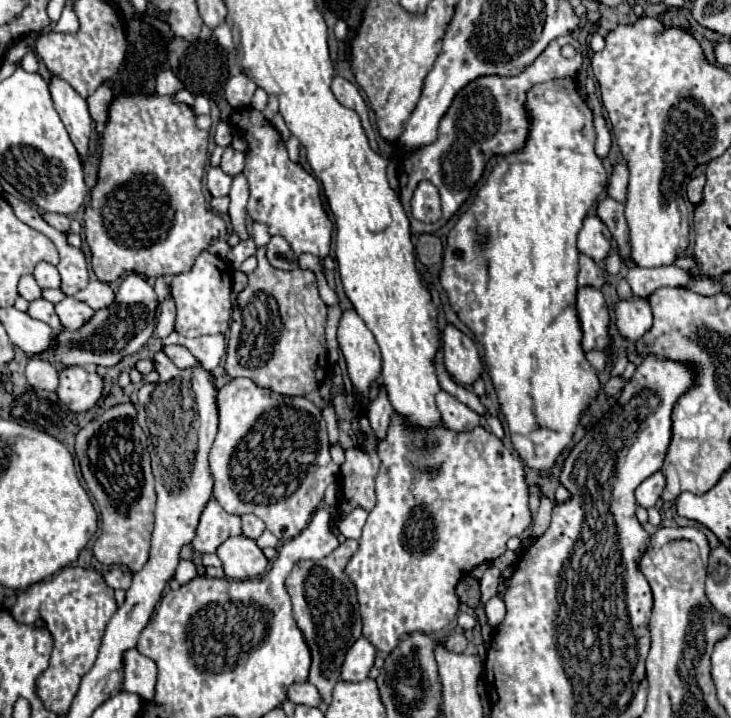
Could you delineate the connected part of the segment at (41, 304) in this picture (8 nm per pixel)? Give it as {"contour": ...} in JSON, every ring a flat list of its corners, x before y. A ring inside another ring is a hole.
{"contour":[[44,298,32,300,26,314,32,316,32,318,36,318,36,320,46,322,46,324,48,324,50,328,54,328,54,330,60,328,60,320,58,320,58,316,56,316,56,312,54,312,54,304,50,304,50,302,44,300]]}

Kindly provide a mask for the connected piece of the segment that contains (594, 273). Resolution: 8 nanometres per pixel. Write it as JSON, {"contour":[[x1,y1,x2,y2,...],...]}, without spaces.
{"contour":[[580,254,580,274,578,274,578,286,592,286,602,288,604,284,604,272,596,266,596,262,584,254]]}

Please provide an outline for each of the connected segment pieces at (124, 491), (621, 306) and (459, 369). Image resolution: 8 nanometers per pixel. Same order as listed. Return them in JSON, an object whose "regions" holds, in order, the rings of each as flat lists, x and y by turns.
{"regions":[[[124,402,112,406,90,420,76,434,74,448,86,486,98,502,102,516,102,534,92,546,94,558,104,566,126,566,130,572,142,570,150,554,156,492,150,454,146,450,146,434,136,420,134,404]],[[645,298,619,300,615,305,615,314,618,332,628,340,642,338,653,323,652,310]],[[446,324,442,330,442,352,448,374,462,386,472,386,482,374,482,362,476,344,456,326]]]}

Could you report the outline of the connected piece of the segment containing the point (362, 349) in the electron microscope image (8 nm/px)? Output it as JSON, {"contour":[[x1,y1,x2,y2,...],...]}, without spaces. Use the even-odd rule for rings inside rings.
{"contour":[[344,310,338,326,338,342,356,396,364,406,368,406,368,400,362,396,368,392,370,382,380,376,380,352,372,332,362,324,362,318,354,310]]}

